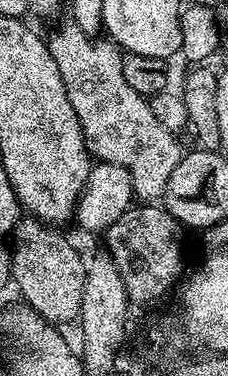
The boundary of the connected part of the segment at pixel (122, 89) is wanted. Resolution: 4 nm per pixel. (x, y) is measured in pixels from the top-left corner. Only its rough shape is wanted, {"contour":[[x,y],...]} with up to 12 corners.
{"contour":[[72,23],[48,34],[97,161],[164,198],[178,138],[123,76],[112,40]]}

